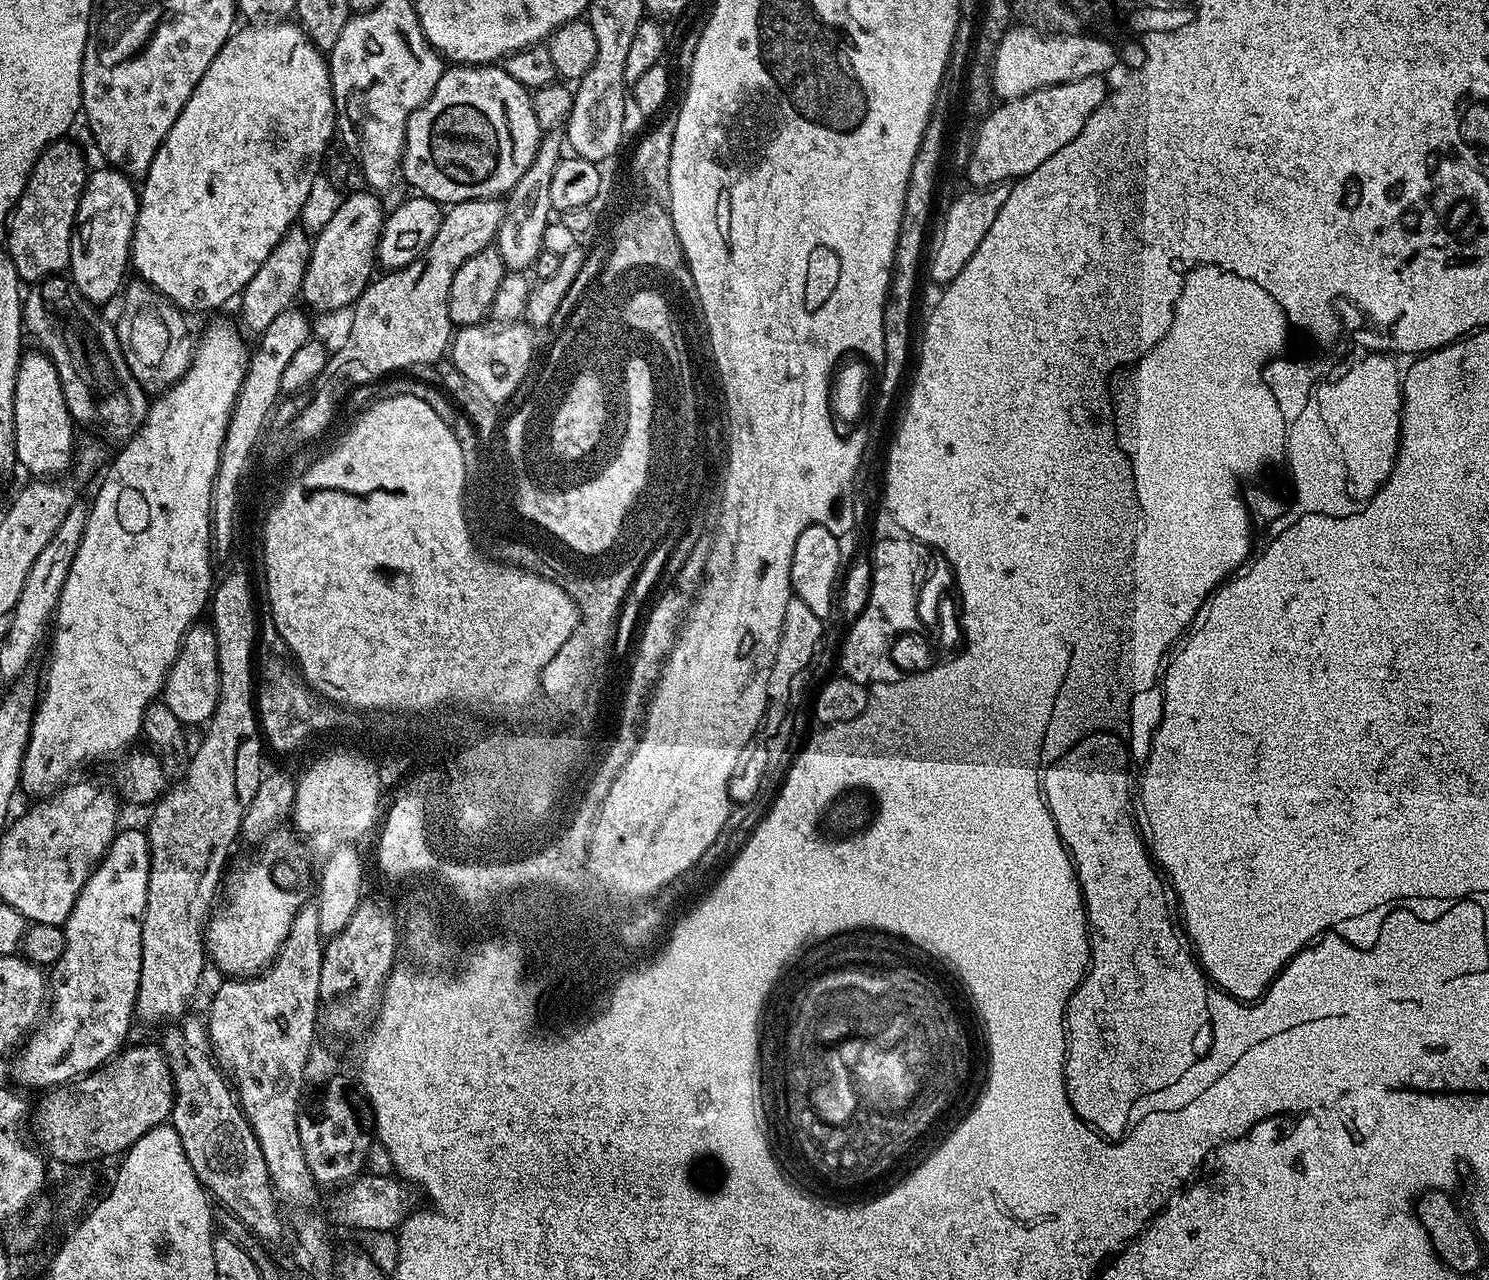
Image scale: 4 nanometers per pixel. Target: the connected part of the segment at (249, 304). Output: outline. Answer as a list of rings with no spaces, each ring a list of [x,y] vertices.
[[[294,226],[284,235],[282,242],[278,242],[278,246],[274,246],[274,250],[270,250],[270,258],[266,258],[266,262],[262,262],[258,274],[254,274],[254,278],[250,278],[250,282],[238,297],[241,320],[239,323],[245,333],[264,332],[266,326],[270,326],[270,322],[274,322],[274,318],[278,318],[278,314],[282,314],[282,310],[291,308],[297,303],[298,297],[304,291],[304,279],[312,253],[312,241],[311,235],[307,236],[300,226]]]

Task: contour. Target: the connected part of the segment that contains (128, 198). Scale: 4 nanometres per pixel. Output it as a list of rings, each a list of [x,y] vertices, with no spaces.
[[[103,166],[93,171],[80,195],[76,211],[76,226],[70,238],[70,262],[66,269],[74,287],[91,304],[105,306],[121,295],[124,275],[130,272],[132,235],[140,209],[138,188],[119,168]]]

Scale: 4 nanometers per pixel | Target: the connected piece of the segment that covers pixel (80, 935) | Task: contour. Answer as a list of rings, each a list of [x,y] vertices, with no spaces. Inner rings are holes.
[[[121,829],[82,886],[74,902],[74,910],[70,910],[68,920],[62,925],[62,958],[58,958],[50,968],[50,1007],[39,1027],[15,1053],[16,1065],[12,1072],[16,1075],[17,1085],[25,1084],[20,1085],[25,1089],[51,1090],[103,1068],[125,1047],[124,1039],[134,1025],[142,970],[142,922],[150,886],[150,858],[147,833],[143,829]]]

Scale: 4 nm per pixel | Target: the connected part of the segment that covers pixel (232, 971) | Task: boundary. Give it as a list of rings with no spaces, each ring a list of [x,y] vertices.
[[[282,831],[272,832],[259,845],[256,861],[246,865],[240,877],[229,886],[228,904],[221,908],[219,905],[208,917],[204,930],[206,956],[225,972],[225,977],[247,978],[263,972],[286,942],[290,922],[294,922],[298,910],[313,895],[314,872],[308,869],[305,849],[292,832],[293,837]]]

